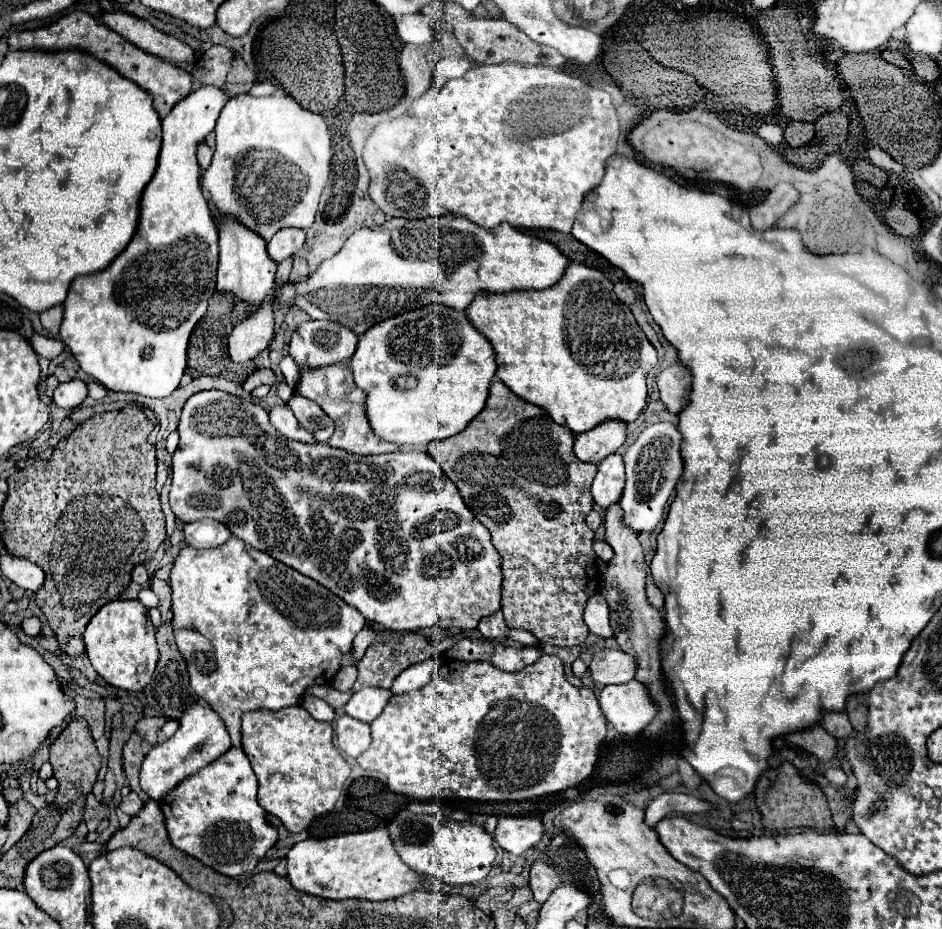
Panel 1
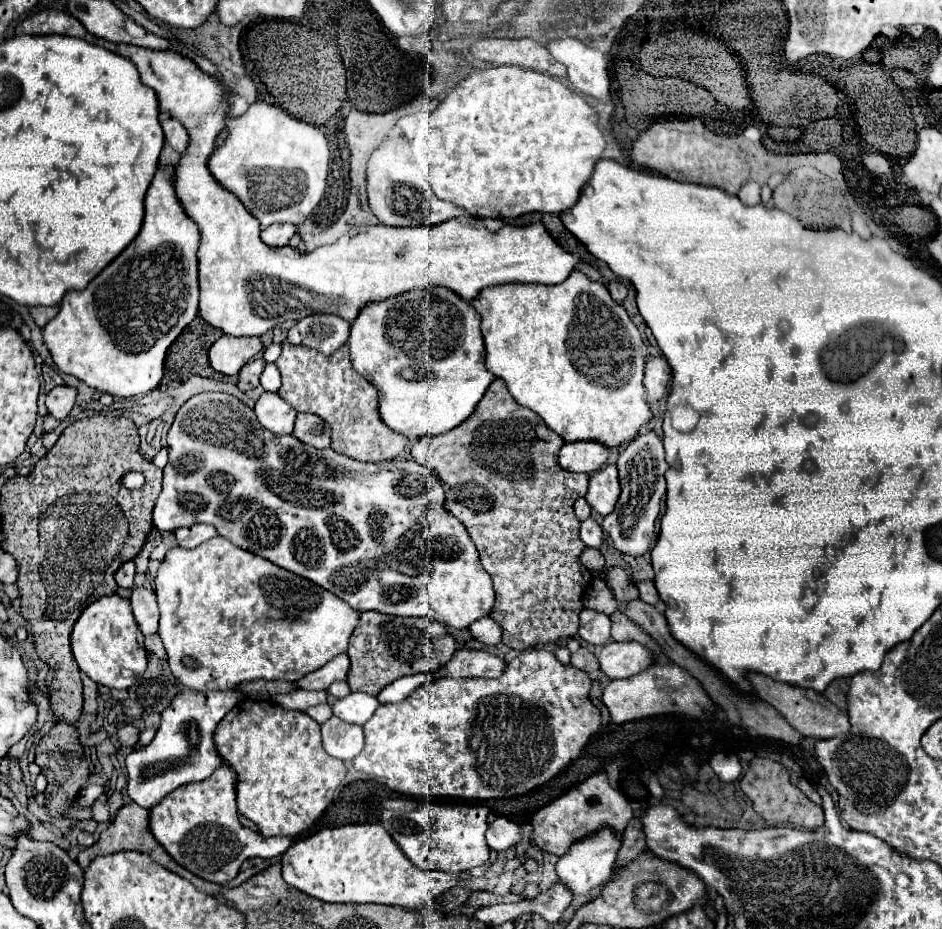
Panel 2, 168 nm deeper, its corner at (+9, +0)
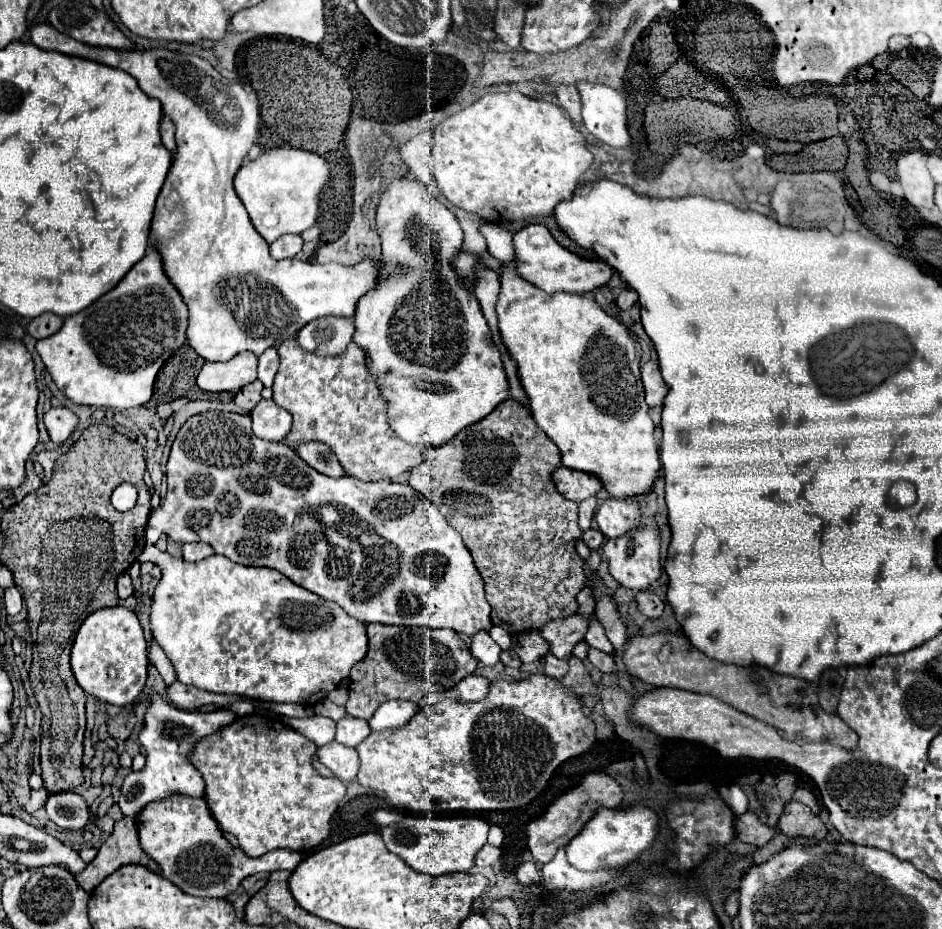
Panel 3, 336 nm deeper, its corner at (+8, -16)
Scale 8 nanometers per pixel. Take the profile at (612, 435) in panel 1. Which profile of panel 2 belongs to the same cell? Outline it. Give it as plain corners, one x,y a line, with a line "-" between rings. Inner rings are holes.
575,442
563,444
559,452
559,466
567,472
595,474
607,462
607,448
599,448
593,442

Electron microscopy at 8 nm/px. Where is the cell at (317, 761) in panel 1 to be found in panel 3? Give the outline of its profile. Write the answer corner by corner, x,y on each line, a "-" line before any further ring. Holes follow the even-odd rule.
248,714
236,718
230,726
220,732
206,736
194,746
192,764
202,772
206,782
206,800
224,832
238,838
240,850
248,856
258,858
276,848
288,848
304,852
316,848
330,834
330,821
346,794
346,784
338,778
322,778
312,768
312,754
316,746
298,734
294,728
272,716

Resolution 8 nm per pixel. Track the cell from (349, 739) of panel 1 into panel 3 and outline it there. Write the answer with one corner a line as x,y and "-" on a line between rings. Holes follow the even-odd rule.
332,740
326,746
318,748
318,758
320,762
330,768
330,772
340,778
342,782
350,782
356,778
356,772
360,768
358,752
354,748
342,746
340,742

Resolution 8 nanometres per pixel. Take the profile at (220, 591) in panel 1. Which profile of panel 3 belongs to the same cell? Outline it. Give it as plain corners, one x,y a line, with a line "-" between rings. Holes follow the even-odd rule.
162,554
160,568
162,568
162,578
160,578
160,582
154,590
154,596
152,596
150,630
152,630
152,636
158,640
158,644
164,648
166,656
170,658
170,662
176,670
176,678
182,684
188,684
188,686
194,686
194,688
200,688
200,690
208,690
208,692
240,694
240,696
248,696
248,698
254,698
254,700
298,702
298,704
310,704
312,706
318,700
322,700
328,692
332,692
344,678
348,678
350,668
366,656
368,640
366,640
366,626
362,622
348,616
336,602
322,600
320,596
296,586
294,582
290,582
286,576
282,576
276,570
256,568
256,566
238,566
238,564
234,564
232,560
228,560
220,554
214,554
214,556
204,558
200,562
186,562
182,558
172,558
168,554

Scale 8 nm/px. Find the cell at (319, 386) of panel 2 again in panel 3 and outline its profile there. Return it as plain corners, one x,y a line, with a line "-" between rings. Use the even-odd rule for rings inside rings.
286,340
278,346
278,356
280,356
280,370
274,378
272,388
274,388
274,402
286,408
294,418
292,430
286,436
288,446
296,448
298,444
308,440
324,442
334,450
344,472
348,476
360,478
362,482
394,480
424,460
424,452
426,452
424,446
406,444
390,430
386,422
386,402
382,400
374,378
366,370
364,350
358,348
354,342
350,342
346,352
336,358
322,358
322,356
304,352
296,340

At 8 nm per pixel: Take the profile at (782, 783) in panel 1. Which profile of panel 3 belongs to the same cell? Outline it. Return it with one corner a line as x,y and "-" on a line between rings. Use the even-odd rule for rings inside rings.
788,802
776,822
776,828
790,838
816,838
822,840
826,836
826,826
822,820
804,804

